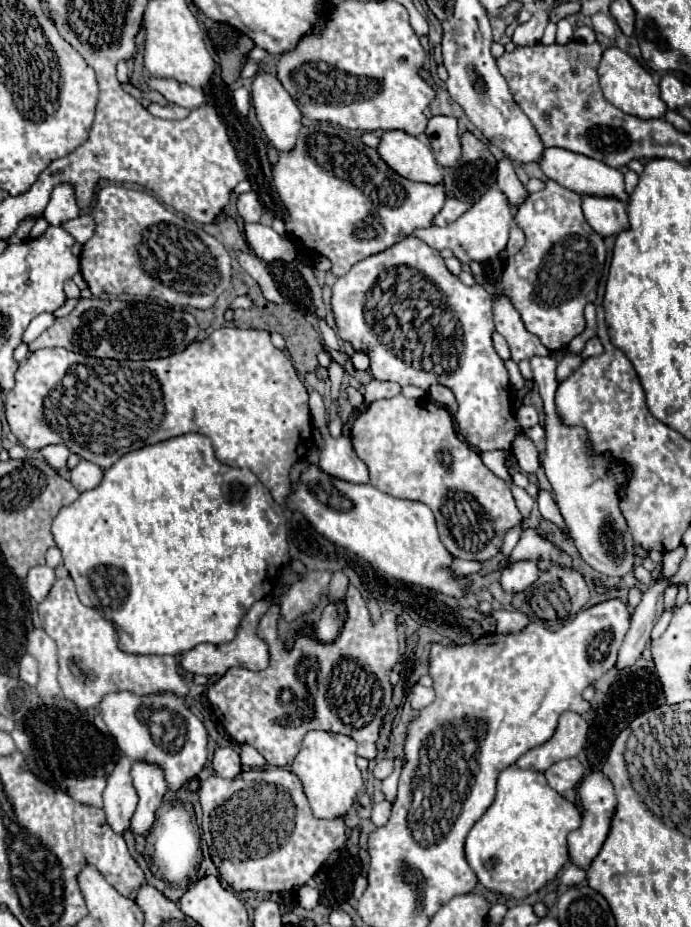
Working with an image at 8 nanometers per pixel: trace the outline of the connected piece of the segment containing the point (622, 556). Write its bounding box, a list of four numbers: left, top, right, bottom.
[533,356,635,576]

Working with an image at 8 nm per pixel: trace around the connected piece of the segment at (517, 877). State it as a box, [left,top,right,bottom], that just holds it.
[465,766,579,900]

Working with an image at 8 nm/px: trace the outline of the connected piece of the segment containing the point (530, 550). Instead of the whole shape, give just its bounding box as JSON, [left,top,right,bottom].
[501,528,573,568]

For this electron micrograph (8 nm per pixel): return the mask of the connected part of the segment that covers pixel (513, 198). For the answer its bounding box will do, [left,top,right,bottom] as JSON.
[497,158,527,208]

